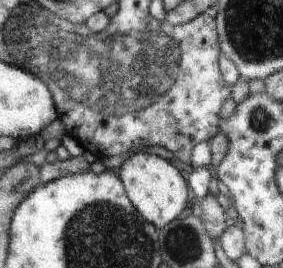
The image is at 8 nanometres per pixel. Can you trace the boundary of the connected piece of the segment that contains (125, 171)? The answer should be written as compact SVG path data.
M144 152L130 153L122 165L116 171L123 180L123 186L138 213L143 214L148 223L157 228L168 225L174 221L188 203L188 187L182 175L168 160L160 159L160 156Z

